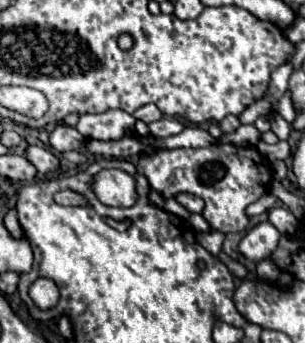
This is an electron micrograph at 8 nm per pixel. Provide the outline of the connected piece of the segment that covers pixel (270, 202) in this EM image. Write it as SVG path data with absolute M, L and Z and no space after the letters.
M271 193L264 194L257 202L252 203L246 209L246 214L250 218L262 214L273 208L277 199Z

